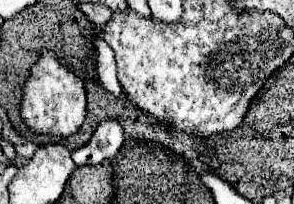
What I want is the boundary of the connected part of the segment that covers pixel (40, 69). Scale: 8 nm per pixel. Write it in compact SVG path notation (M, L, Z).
M43 50L41 58L31 66L23 88L19 110L27 128L39 134L53 134L53 136L59 134L63 138L73 136L85 120L85 106L87 106L87 92L81 78L73 70L63 66L51 50Z

